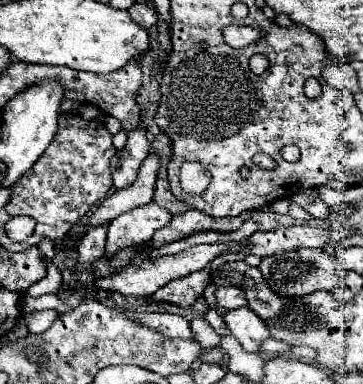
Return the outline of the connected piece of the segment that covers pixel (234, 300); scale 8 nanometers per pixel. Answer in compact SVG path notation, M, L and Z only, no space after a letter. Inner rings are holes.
M220 286L216 290L216 304L222 306L222 308L228 308L228 310L234 310L234 308L246 306L246 298L244 298L244 294L242 294L240 288Z

